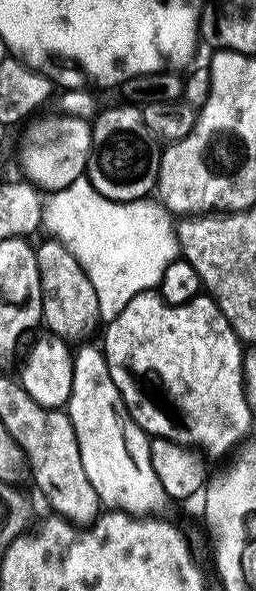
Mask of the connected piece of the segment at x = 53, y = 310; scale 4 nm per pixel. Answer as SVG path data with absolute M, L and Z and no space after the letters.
M53 240L45 241L37 243L34 251L42 289L42 322L49 333L58 337L74 342L87 339L84 337L90 335L103 321L98 311L92 280L88 280L84 268L80 268L80 260L76 260L76 256L72 256L64 244Z

